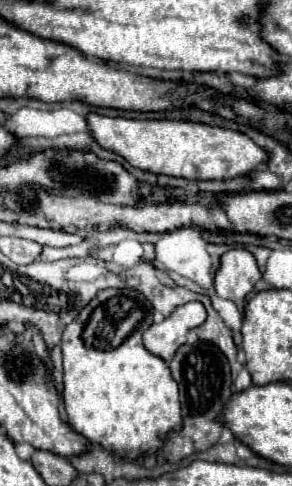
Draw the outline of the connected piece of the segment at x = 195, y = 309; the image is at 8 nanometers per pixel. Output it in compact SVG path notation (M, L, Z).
M187 302L175 308L175 312L163 322L151 324L143 332L143 344L151 354L163 358L165 362L171 362L171 358L175 356L175 350L185 342L187 332L203 324L205 316L207 312L201 302Z

